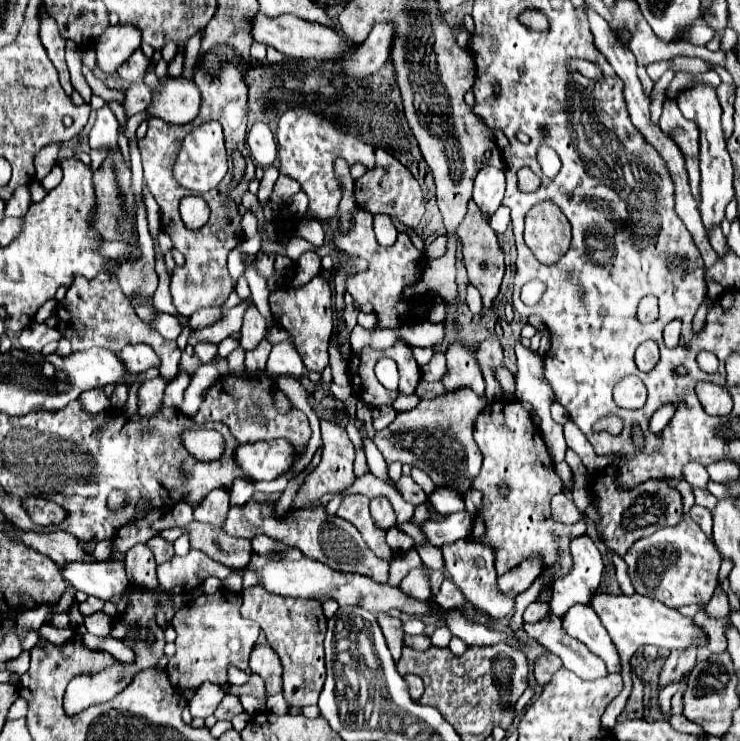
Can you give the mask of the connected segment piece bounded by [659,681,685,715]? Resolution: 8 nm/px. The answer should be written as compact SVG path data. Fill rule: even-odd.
M681 681L677 684L669 684L665 688L661 689L659 693L659 712L661 715L668 715L670 714L670 705L671 705L671 698L679 690L685 686L685 682Z

